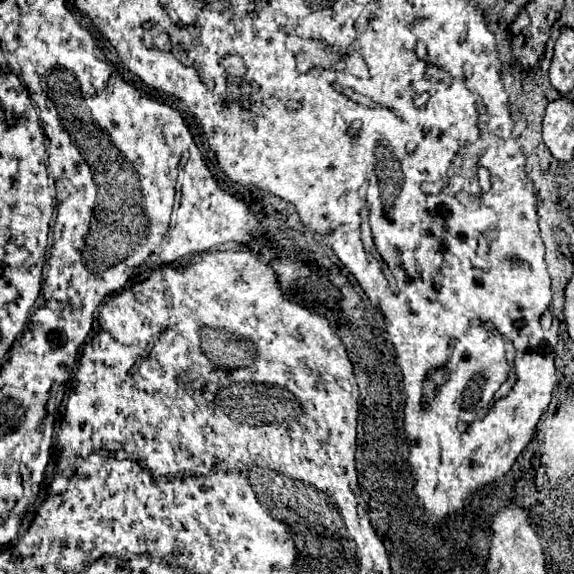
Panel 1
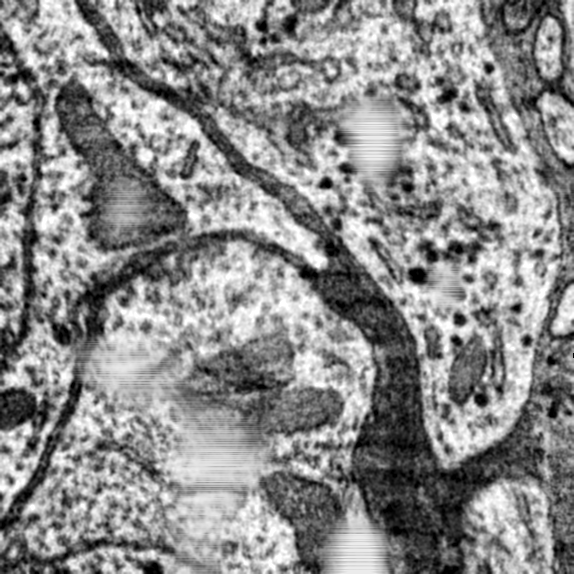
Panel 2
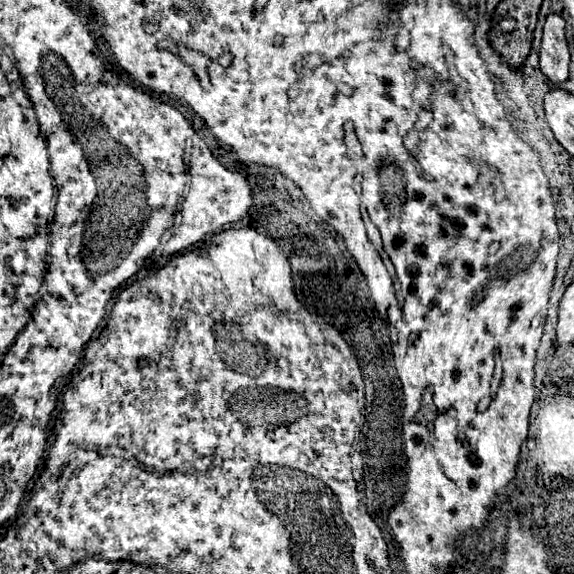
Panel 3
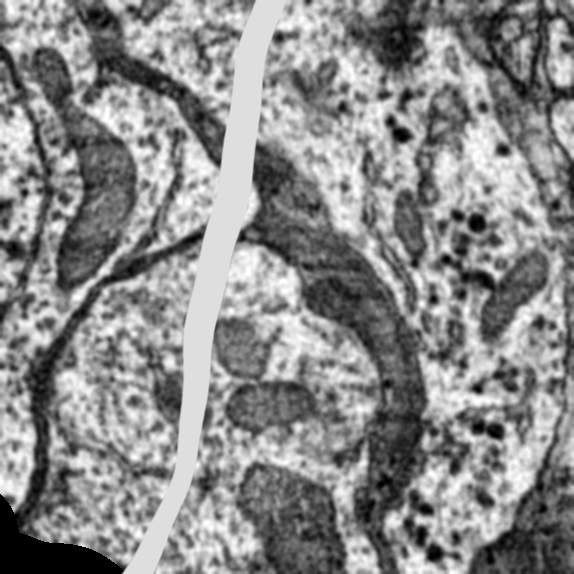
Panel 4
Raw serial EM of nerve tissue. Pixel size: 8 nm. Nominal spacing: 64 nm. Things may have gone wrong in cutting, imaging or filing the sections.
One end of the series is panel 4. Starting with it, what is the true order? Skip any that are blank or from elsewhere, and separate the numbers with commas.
4, 3, 1, 2

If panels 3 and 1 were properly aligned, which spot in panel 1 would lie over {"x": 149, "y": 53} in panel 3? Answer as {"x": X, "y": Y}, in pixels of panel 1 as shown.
{"x": 152, "y": 49}

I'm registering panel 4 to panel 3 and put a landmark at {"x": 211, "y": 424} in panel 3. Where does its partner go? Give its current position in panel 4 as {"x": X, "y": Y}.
{"x": 214, "y": 431}

